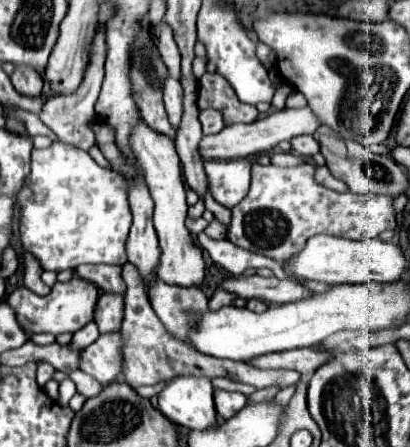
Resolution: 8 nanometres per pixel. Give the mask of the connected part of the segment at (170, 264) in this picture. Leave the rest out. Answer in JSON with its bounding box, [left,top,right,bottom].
[128,118,204,288]

